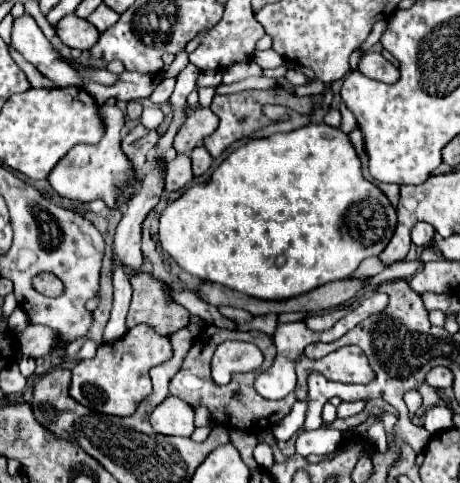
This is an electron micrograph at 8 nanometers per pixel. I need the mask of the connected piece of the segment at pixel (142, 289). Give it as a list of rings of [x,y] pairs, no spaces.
[[[140,274],[130,278],[130,282],[134,288],[134,296],[126,318],[128,328],[146,324],[158,330],[158,334],[170,336],[188,326],[190,312],[170,300],[168,290],[160,280],[148,274]]]

